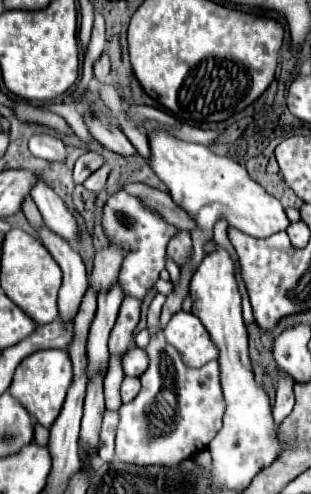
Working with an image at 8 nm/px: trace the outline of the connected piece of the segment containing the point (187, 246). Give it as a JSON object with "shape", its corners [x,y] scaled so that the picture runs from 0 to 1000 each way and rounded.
{"shape":[[[572,468],[547,492],[540,492],[540,516],[572,532],[585,536],[605,520],[611,520],[611,508],[617,508],[617,484],[611,484],[611,468]]]}

